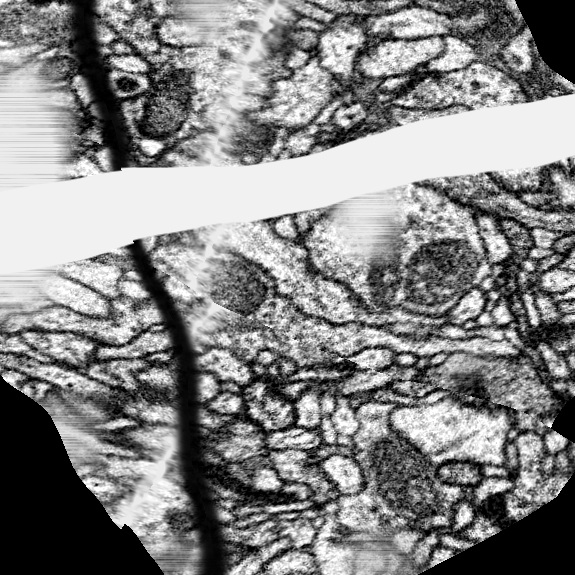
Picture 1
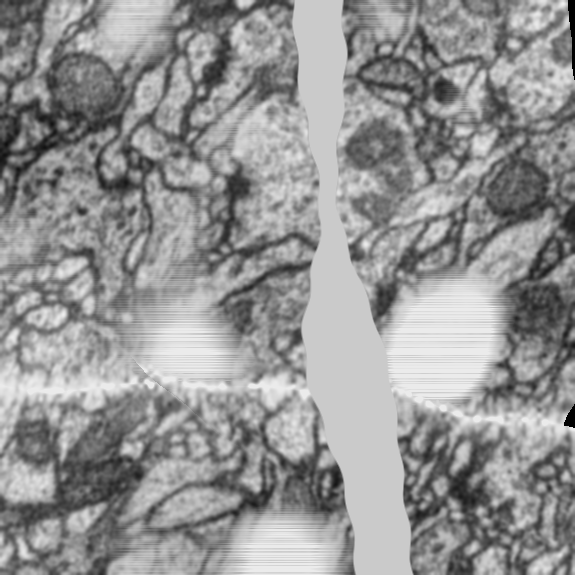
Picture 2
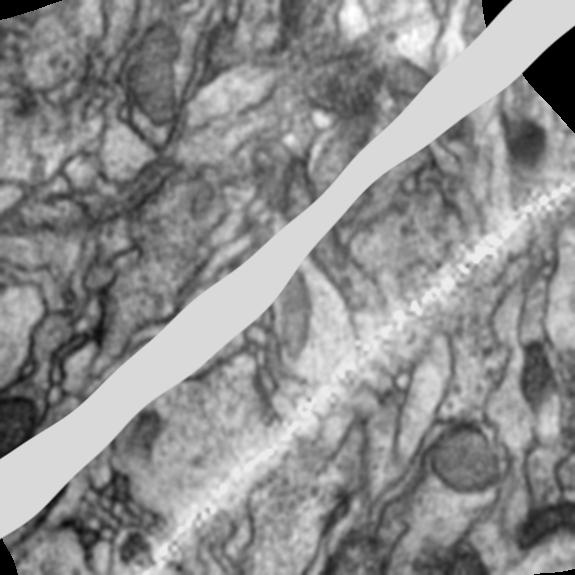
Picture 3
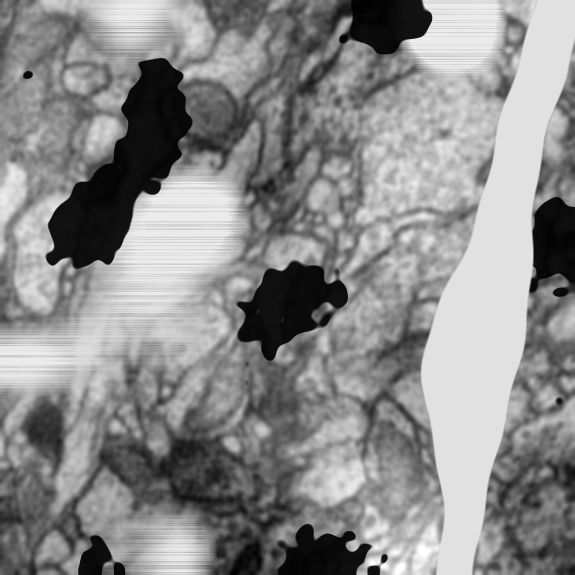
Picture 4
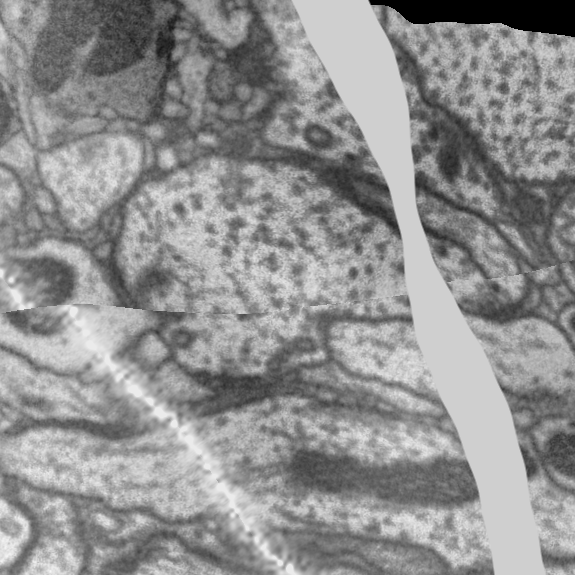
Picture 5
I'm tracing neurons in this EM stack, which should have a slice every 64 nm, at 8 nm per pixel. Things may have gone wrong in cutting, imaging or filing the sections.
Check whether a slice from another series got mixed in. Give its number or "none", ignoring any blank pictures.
5

